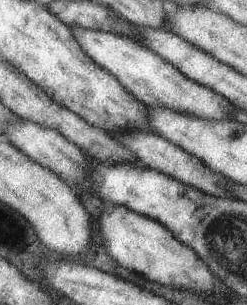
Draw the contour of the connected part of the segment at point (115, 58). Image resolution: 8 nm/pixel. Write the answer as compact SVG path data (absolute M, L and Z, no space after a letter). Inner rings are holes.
M71 25L69 33L77 47L93 61L97 67L107 71L133 99L137 99L141 105L161 105L161 107L171 107L177 111L185 111L191 115L199 115L205 119L229 119L227 117L227 107L229 101L225 101L221 95L209 91L207 87L201 87L187 79L177 67L173 67L169 61L161 59L155 51L125 39L121 35L113 33L101 33L101 31L91 31L83 29L81 25Z

